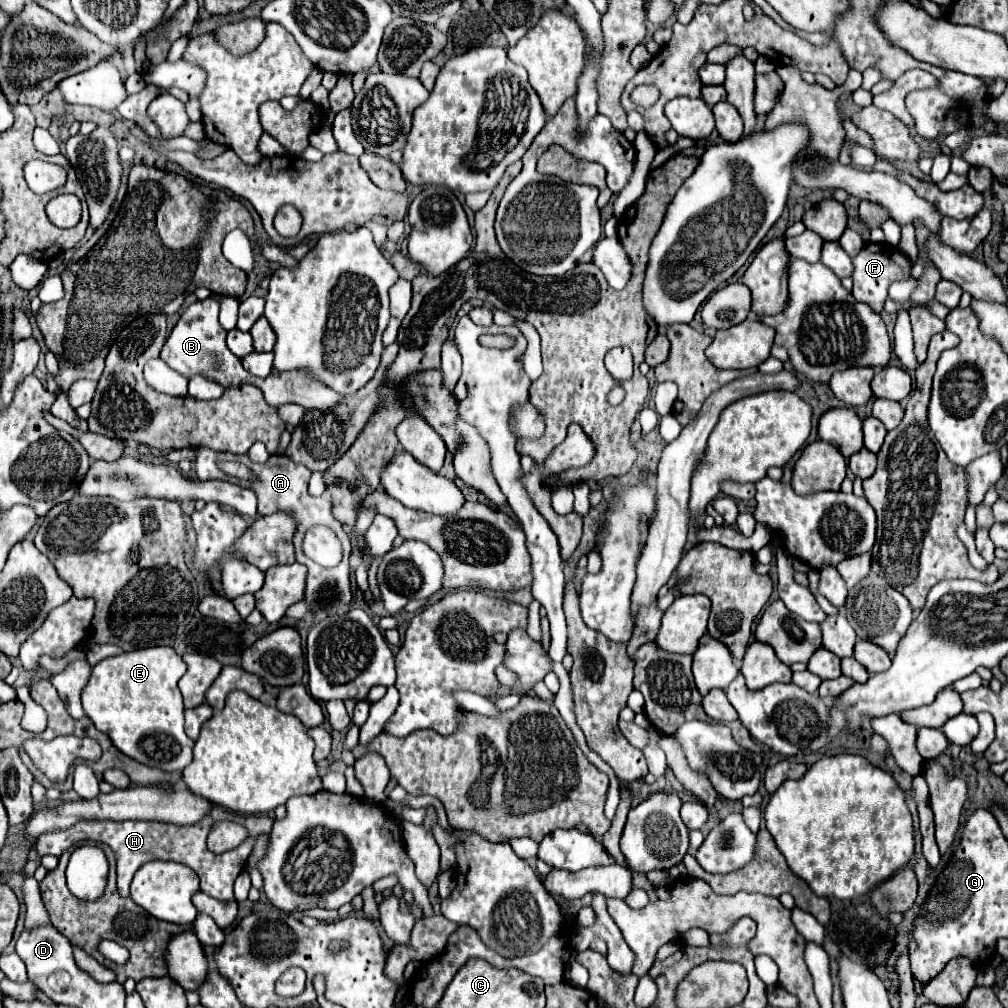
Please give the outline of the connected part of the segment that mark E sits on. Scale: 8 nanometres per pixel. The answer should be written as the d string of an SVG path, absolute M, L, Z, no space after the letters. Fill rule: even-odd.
M146 647L116 657L108 657L92 667L88 685L82 691L84 713L92 719L98 731L104 731L116 749L130 759L162 771L182 771L192 761L194 741L184 733L184 705L178 689L180 677L186 673L182 657L172 647Z

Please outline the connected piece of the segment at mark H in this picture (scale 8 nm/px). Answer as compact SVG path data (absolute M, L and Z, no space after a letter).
M216 807L204 821L200 821L196 825L172 825L172 823L162 823L162 821L88 821L88 823L74 825L68 831L40 835L36 839L34 849L40 857L42 855L60 857L64 851L68 851L70 847L74 847L80 841L96 841L96 843L110 845L110 849L114 851L114 857L116 857L120 897L130 895L128 887L140 865L144 865L152 859L178 861L178 863L192 867L194 873L200 877L200 891L204 891L206 895L210 895L214 899L230 901L230 899L234 899L232 885L234 885L236 877L246 869L246 861L252 851L252 839L244 841L240 847L236 847L232 851L226 851L220 855L210 853L206 847L206 837L210 833L212 825L218 821L234 821L240 825L272 825L274 823L274 819L268 815L238 815L238 813L222 811L222 807Z

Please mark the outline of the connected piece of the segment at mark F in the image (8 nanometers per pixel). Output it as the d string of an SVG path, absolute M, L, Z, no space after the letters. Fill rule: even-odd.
M866 243L864 249L852 259L854 263L854 287L852 287L852 295L856 301L870 305L870 309L874 309L876 313L882 311L884 301L888 299L888 285L896 279L904 279L910 277L910 261L908 257L898 249L898 247L890 247L888 243L876 245L876 243Z

